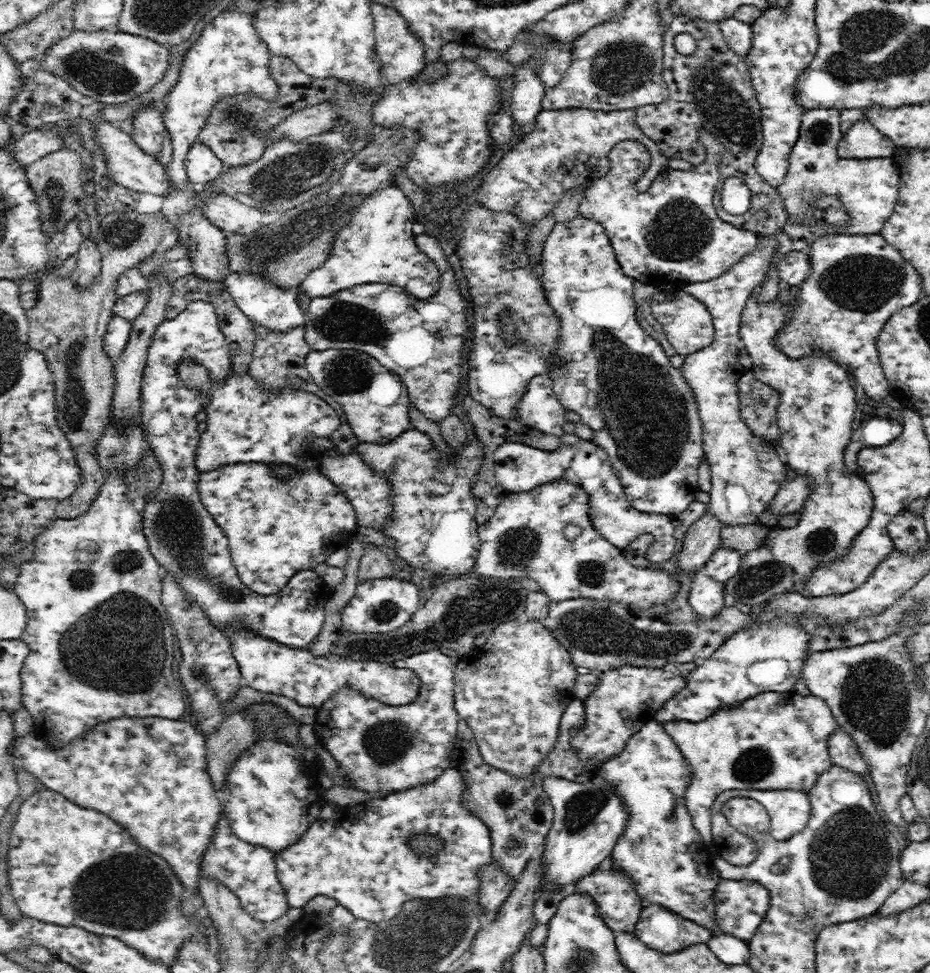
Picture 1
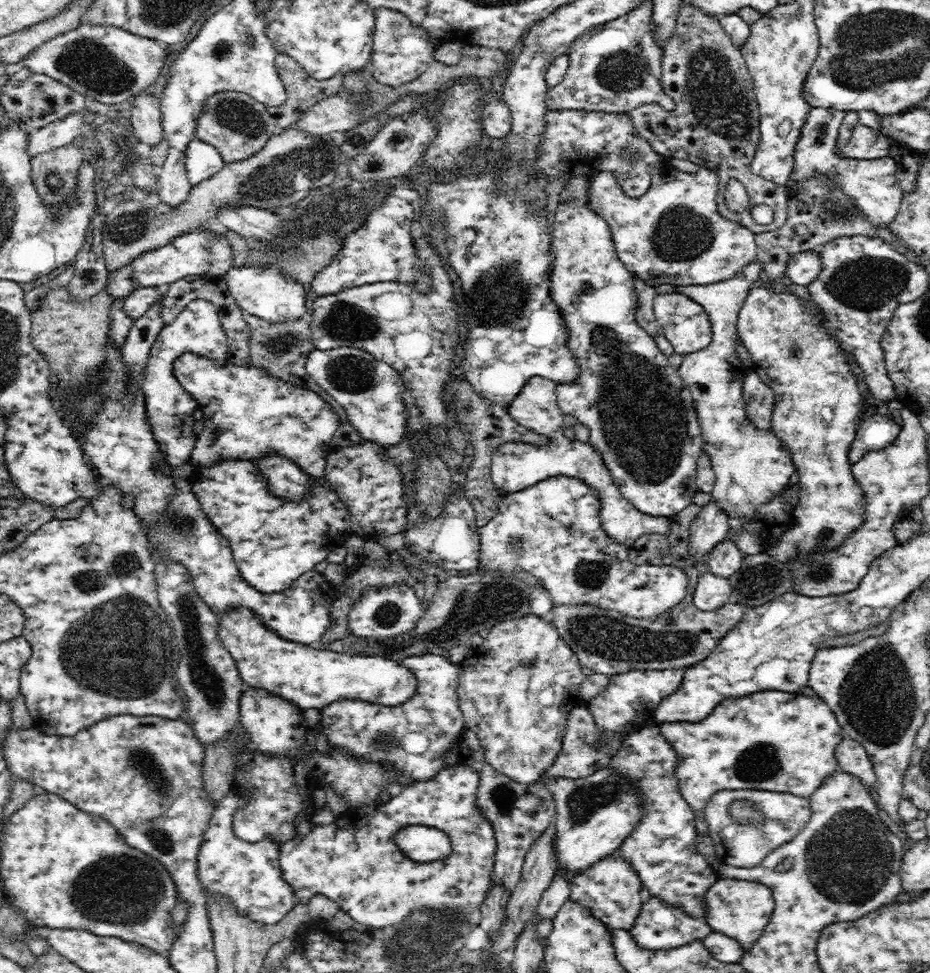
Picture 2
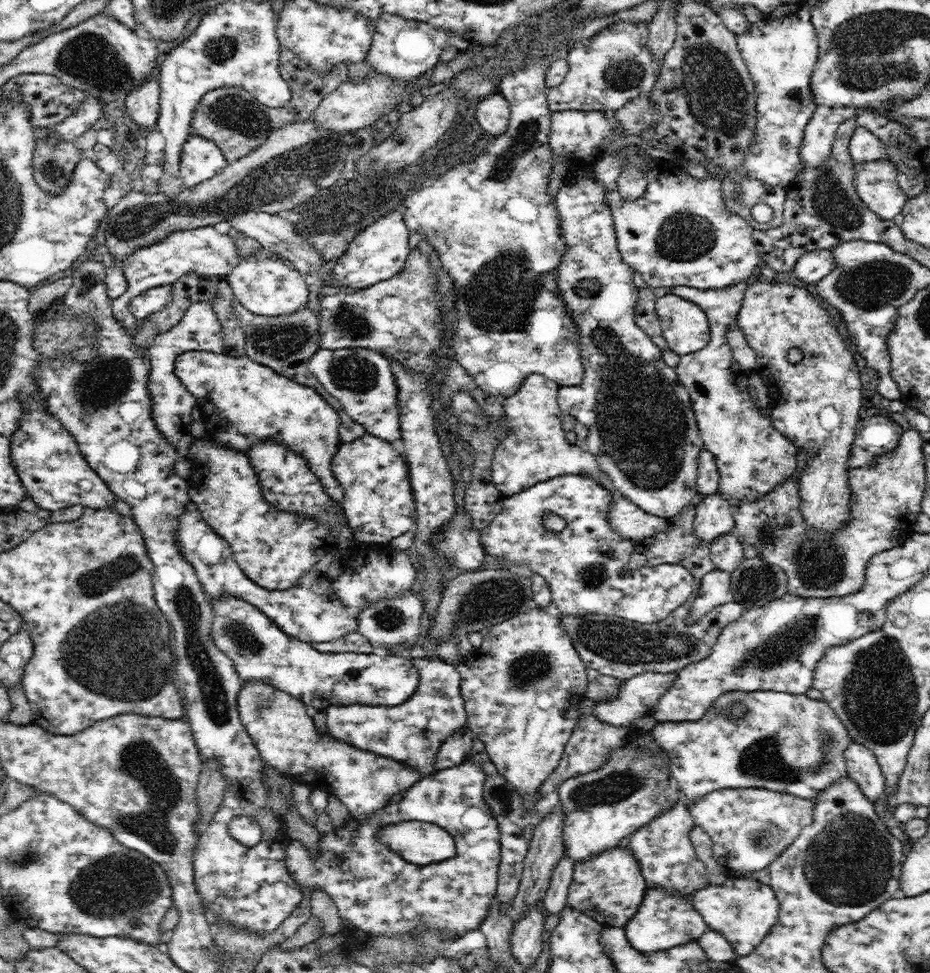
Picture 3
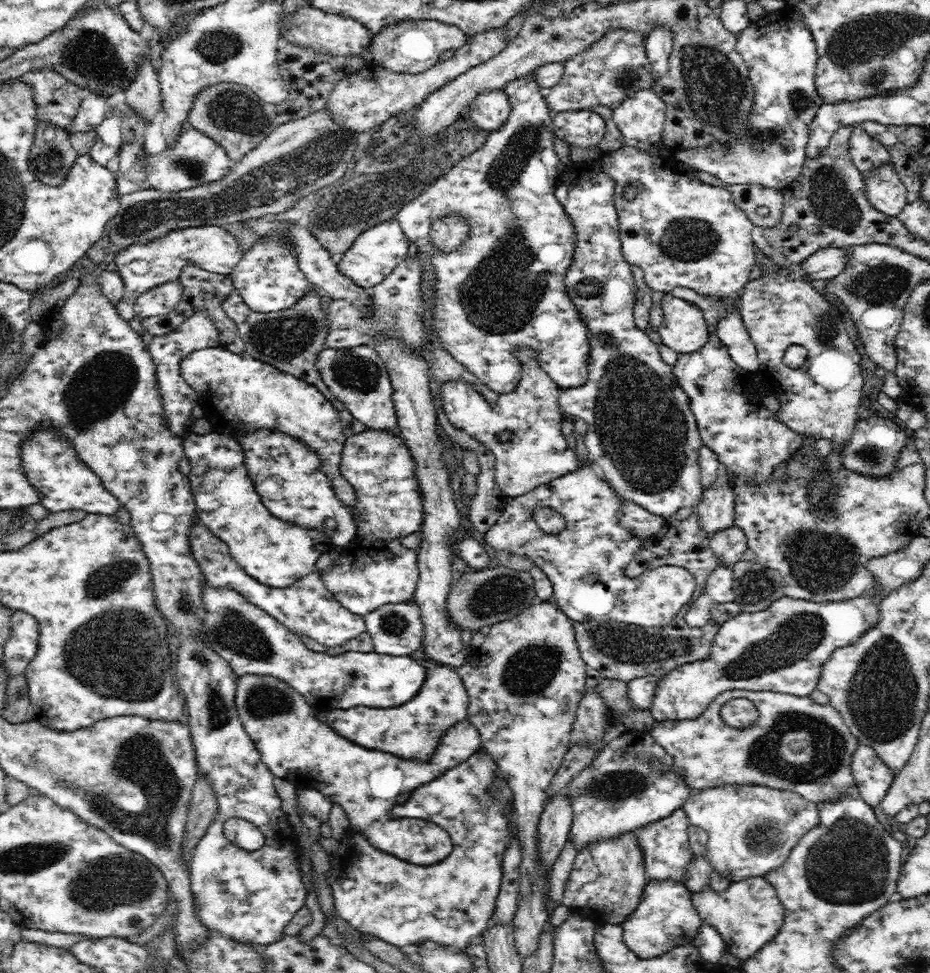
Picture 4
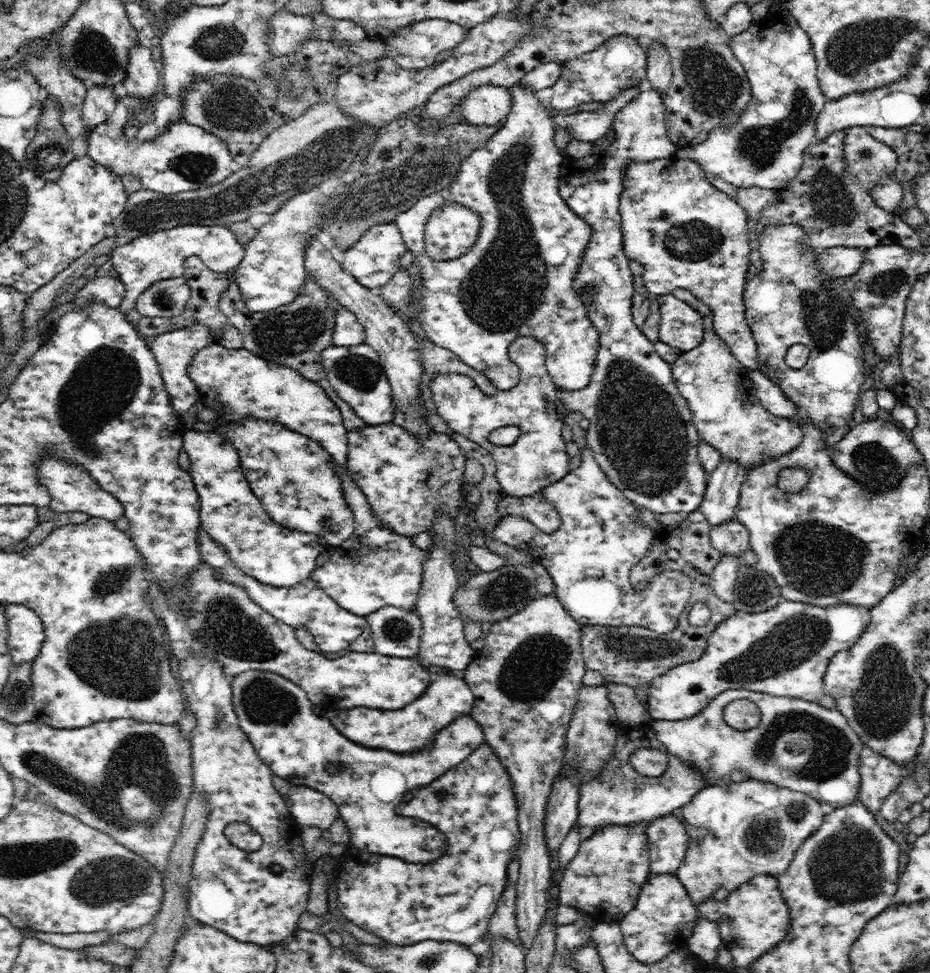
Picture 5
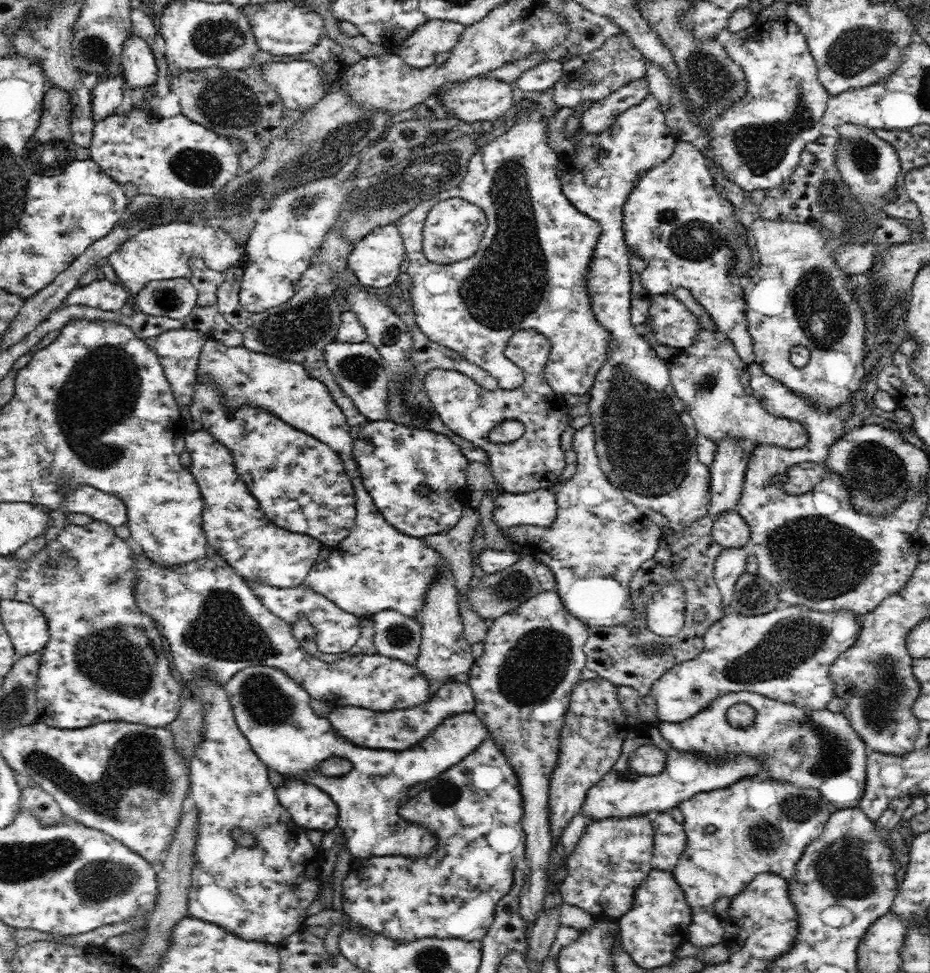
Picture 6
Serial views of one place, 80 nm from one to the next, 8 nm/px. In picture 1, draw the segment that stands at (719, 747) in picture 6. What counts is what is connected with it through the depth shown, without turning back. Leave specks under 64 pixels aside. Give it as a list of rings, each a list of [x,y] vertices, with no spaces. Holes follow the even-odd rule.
[[[762,692],[750,700],[744,700],[740,706],[736,708],[726,708],[726,710],[718,710],[714,716],[710,716],[708,719],[704,719],[700,723],[690,723],[686,720],[676,720],[668,723],[664,723],[665,731],[674,740],[674,743],[678,746],[678,749],[682,752],[682,755],[688,761],[689,770],[691,770],[691,779],[685,790],[685,804],[688,808],[691,820],[693,821],[696,830],[701,834],[701,838],[711,847],[712,835],[711,835],[711,810],[716,797],[724,791],[732,789],[752,789],[752,790],[801,790],[808,793],[808,790],[814,786],[817,776],[820,776],[824,770],[828,770],[833,765],[832,759],[828,751],[828,738],[832,736],[832,732],[838,727],[838,723],[835,722],[834,716],[830,711],[830,708],[826,705],[826,702],[820,699],[818,696],[801,696],[798,692]]]

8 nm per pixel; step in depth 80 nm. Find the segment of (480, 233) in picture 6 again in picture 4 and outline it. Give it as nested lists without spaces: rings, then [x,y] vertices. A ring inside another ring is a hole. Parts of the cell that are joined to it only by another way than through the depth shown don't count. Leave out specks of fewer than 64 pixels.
[[[450,214],[438,220],[431,230],[431,238],[436,250],[452,252],[469,236],[469,224],[463,222],[458,214]]]

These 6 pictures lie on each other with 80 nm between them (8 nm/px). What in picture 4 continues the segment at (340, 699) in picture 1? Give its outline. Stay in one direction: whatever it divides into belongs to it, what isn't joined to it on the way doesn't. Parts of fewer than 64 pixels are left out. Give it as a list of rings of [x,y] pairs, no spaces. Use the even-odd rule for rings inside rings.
[[[426,664],[426,681],[420,691],[400,708],[336,708],[326,712],[328,725],[340,736],[366,748],[376,748],[406,759],[430,761],[444,733],[468,718],[469,697],[463,681],[452,666]]]

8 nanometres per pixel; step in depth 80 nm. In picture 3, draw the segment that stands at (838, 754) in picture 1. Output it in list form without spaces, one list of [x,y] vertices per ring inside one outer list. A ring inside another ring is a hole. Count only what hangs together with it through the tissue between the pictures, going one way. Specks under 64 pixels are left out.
[[[852,742],[844,754],[846,761],[846,772],[873,803],[884,796],[884,773],[880,764],[873,756],[873,751],[859,743]]]

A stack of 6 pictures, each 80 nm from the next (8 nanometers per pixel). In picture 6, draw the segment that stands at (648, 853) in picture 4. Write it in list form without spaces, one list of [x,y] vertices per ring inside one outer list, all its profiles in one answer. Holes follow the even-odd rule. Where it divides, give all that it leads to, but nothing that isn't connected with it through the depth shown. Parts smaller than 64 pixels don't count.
[[[670,811],[652,816],[654,835],[651,868],[671,871],[684,852],[687,836],[683,824],[674,820]]]

